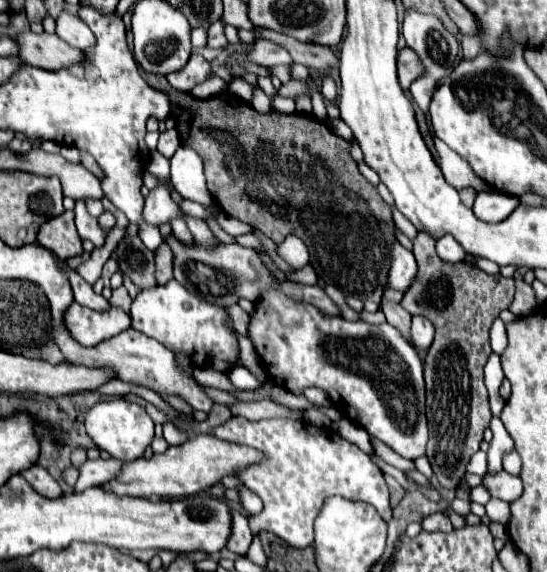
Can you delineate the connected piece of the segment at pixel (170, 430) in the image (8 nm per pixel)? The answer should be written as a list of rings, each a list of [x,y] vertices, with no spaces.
[[[163,423],[163,437],[169,445],[181,445],[189,435],[181,429],[177,429],[173,423]]]

